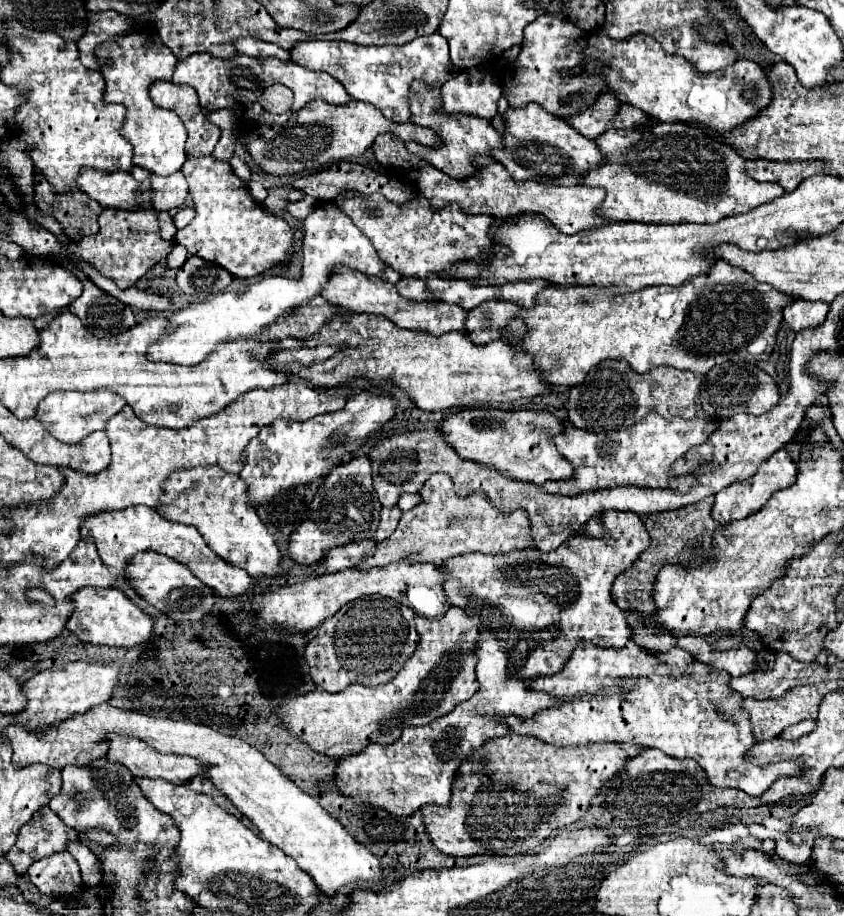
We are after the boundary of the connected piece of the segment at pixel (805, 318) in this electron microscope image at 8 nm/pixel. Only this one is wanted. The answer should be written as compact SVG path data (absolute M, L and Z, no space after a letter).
M796 298L790 306L784 308L784 322L794 330L806 330L820 326L828 314L828 304L826 302L808 302Z

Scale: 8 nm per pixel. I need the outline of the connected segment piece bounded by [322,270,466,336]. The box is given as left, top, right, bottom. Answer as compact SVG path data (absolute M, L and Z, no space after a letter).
M334 270L330 274L330 282L322 288L322 298L326 298L330 304L338 308L346 308L350 312L366 312L366 314L376 314L390 318L396 326L402 328L418 328L426 330L428 334L446 334L452 330L464 332L464 320L466 320L466 310L454 304L446 302L410 302L402 296L398 296L398 290L394 284L384 282L380 278L370 278L366 274L358 274L356 270Z

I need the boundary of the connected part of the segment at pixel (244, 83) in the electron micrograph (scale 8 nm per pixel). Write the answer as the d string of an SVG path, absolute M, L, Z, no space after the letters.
M206 52L192 54L190 58L178 60L172 82L192 86L200 96L200 106L208 112L226 108L238 120L246 118L250 122L260 122L260 124L284 122L284 114L272 116L266 110L260 110L260 104L258 104L258 96L262 94L262 90L272 84L284 84L286 88L292 90L292 94L294 94L292 110L294 112L316 98L326 100L330 104L346 104L352 100L346 94L344 86L340 82L336 82L336 78L332 78L326 72L314 72L314 70L302 68L298 64L282 62L278 58L250 58L250 56L242 56L242 54L236 54L234 58L214 58L212 54L206 54Z

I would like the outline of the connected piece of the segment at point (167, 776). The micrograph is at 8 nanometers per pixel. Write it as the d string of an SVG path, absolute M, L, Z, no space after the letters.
M110 734L110 736L106 736L106 740L108 740L108 744L110 744L108 760L126 766L126 768L132 772L132 776L162 778L162 780L168 780L168 782L172 782L172 784L184 784L184 782L188 782L192 776L204 772L204 768L200 766L200 762L196 762L196 760L190 758L190 756L162 754L162 752L158 752L156 748L148 746L146 742L142 742L142 740L138 740L138 738L130 738L130 736L126 736L126 734Z

